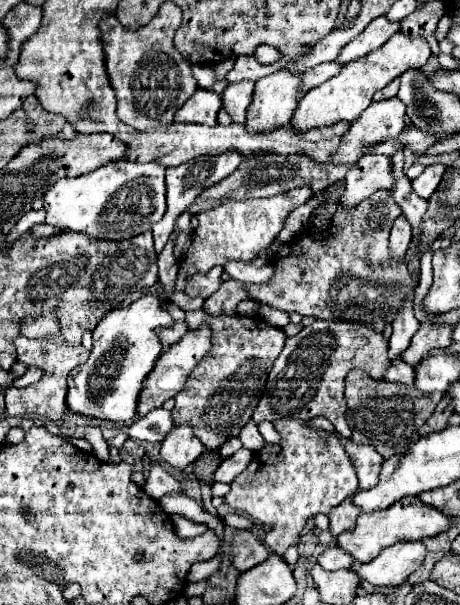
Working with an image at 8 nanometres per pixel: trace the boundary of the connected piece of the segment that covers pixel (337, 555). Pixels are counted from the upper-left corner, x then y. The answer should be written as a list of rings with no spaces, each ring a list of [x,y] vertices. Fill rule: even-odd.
[[[332,544],[318,556],[318,564],[324,570],[340,570],[340,568],[350,568],[354,564],[354,558],[346,554],[342,548],[336,548],[336,544]]]

